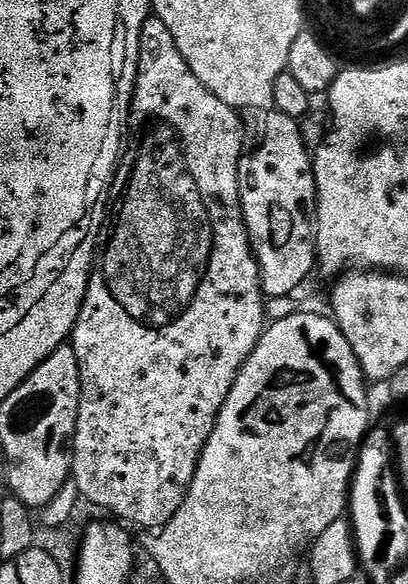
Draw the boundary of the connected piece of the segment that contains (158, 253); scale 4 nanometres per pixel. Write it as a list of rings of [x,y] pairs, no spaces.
[[[155,17],[142,25],[132,109],[137,116],[141,115],[146,122],[152,123],[152,128],[144,139],[144,152],[125,154],[121,166],[114,167],[114,173],[110,173],[111,181],[104,200],[105,208],[108,207],[110,213],[103,218],[94,239],[97,249],[92,274],[88,276],[88,292],[76,328],[70,336],[70,346],[74,349],[80,366],[80,408],[76,438],[70,444],[70,479],[76,484],[85,504],[93,503],[104,511],[113,511],[117,515],[115,518],[125,524],[137,523],[140,527],[162,529],[174,517],[174,513],[178,513],[182,501],[187,497],[188,487],[192,484],[196,466],[214,429],[216,418],[220,416],[222,405],[238,373],[244,368],[244,362],[248,360],[250,353],[254,353],[260,336],[266,330],[266,296],[260,286],[260,266],[256,263],[252,242],[248,239],[244,211],[240,208],[240,161],[246,154],[244,127],[239,119],[241,116],[237,108],[214,97],[214,93],[210,93],[210,89],[206,89],[206,85],[202,85],[202,81],[194,77],[190,65],[186,65],[182,53],[178,53],[174,33],[166,29],[166,21]]]

